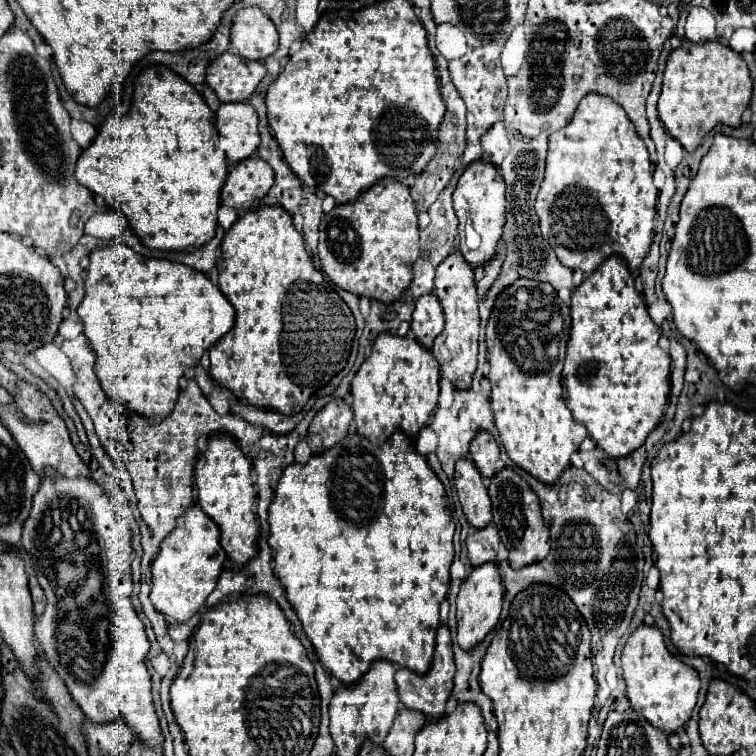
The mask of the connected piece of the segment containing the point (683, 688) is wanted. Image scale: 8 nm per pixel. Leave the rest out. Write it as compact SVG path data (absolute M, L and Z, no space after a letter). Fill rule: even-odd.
M646 624L638 626L628 636L620 660L630 706L662 732L666 734L678 732L690 720L692 708L696 704L696 696L700 690L698 672L692 666L678 660L672 652L668 652L664 636L658 626L646 626Z

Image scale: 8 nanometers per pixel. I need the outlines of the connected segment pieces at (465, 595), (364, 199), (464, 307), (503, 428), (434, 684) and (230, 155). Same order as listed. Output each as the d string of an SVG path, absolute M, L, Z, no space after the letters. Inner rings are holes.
M486 562L474 566L466 580L460 584L460 592L456 596L456 618L458 618L458 644L462 650L476 646L484 636L496 626L502 608L504 586L500 580L500 566L496 562Z
M380 178L372 188L360 194L358 200L350 204L338 204L332 212L324 214L318 232L318 258L322 270L336 286L380 302L394 302L400 298L402 290L408 288L412 280L412 264L418 258L418 218L410 188L402 182L392 178Z
M454 248L438 264L434 278L434 294L440 298L440 304L444 308L446 326L434 340L432 354L440 362L444 378L448 378L456 388L468 388L472 382L472 374L476 370L480 316L478 316L478 292L474 282L474 270L470 270L470 266L462 262L462 254L458 254L458 248Z
M518 278L504 288L486 324L492 384L490 404L500 440L514 464L544 484L554 484L588 430L574 420L562 398L560 372L570 336L570 308L548 282Z
M446 624L440 626L438 634L436 634L436 648L434 648L434 660L432 660L432 666L426 674L416 674L408 668L398 668L396 670L396 686L398 686L398 694L400 694L400 700L406 708L412 708L412 710L420 710L424 712L426 716L432 716L432 718L438 718L444 714L444 708L446 708L446 702L448 702L448 696L452 692L452 678L454 678L454 660L452 660L452 640L450 640L450 630Z
M228 102L220 104L216 112L216 128L218 128L218 146L226 152L226 158L230 164L236 164L244 158L250 158L256 154L256 148L260 144L260 134L258 134L258 114L254 106L248 102Z

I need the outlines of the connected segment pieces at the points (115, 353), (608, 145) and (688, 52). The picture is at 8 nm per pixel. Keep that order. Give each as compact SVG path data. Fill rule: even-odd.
M112 244L90 252L78 316L84 324L84 336L90 340L96 354L94 370L104 392L114 402L132 412L146 414L154 422L172 412L180 388L178 380L184 372L200 360L204 350L234 326L232 304L206 274L180 262L140 256L126 244Z
M586 94L572 120L550 136L546 174L536 198L542 238L546 238L546 242L552 246L558 260L572 270L590 274L610 254L622 256L630 270L638 270L652 244L656 198L658 190L652 184L652 162L648 158L648 150L638 138L634 124L628 120L622 106L608 96Z
M682 40L682 44L670 52L666 62L662 92L658 98L658 114L668 134L676 138L684 150L692 152L702 142L704 134L718 122L738 126L750 96L752 80L748 66L738 52L718 40L708 40L704 44Z

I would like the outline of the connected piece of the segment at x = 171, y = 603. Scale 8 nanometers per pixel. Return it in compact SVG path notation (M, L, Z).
M192 504L182 516L178 516L176 528L162 540L152 562L150 602L168 620L186 622L202 608L208 594L214 590L224 558L226 552L220 546L218 526L200 510L198 504Z

